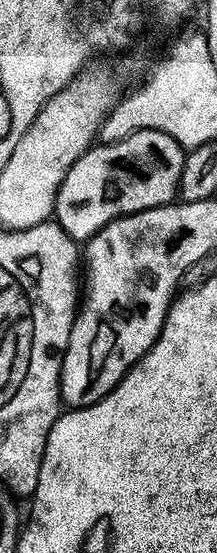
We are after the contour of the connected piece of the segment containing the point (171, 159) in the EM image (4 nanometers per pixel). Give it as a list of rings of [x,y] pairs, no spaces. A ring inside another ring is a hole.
[[[135,130],[133,134],[120,142],[108,142],[93,145],[66,172],[62,184],[56,193],[55,221],[70,237],[77,240],[92,238],[106,224],[115,218],[121,218],[134,212],[149,210],[155,206],[167,206],[177,197],[180,189],[180,177],[186,157],[185,147],[178,145],[166,132],[157,130]]]

